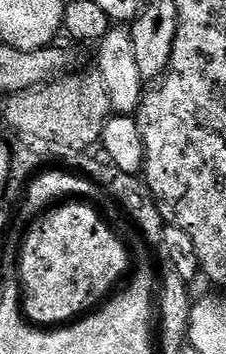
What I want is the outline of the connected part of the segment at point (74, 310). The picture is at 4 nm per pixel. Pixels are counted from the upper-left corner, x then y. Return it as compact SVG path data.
M55 209L26 231L25 236L35 233L35 246L18 255L21 309L26 321L39 328L70 323L98 307L120 285L121 262L129 258L128 247L114 229L105 232L105 228L73 224L73 218L53 216Z

